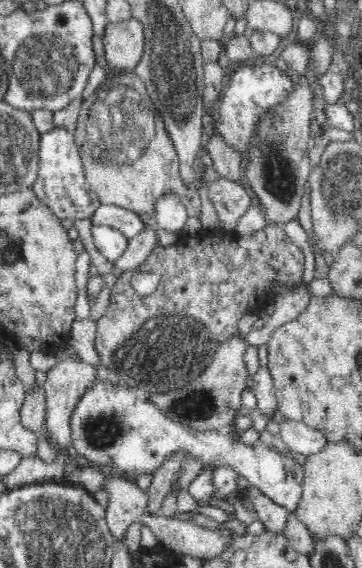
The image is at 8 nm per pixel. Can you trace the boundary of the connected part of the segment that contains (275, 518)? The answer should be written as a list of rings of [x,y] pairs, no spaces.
[[[254,486],[245,489],[243,497],[248,498],[253,503],[253,509],[257,512],[257,517],[263,522],[267,531],[275,534],[283,533],[290,511],[274,503]]]

